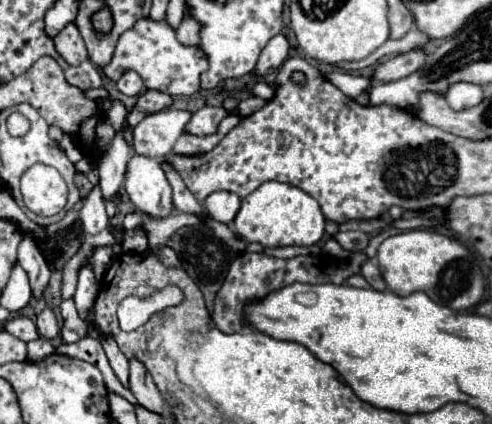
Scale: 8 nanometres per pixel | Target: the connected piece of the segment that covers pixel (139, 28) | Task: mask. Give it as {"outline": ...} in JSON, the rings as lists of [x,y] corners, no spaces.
{"outline":[[[139,19],[129,31],[125,31],[119,37],[113,59],[107,67],[103,67],[103,71],[109,79],[117,81],[125,71],[133,69],[141,75],[143,85],[147,89],[157,89],[157,91],[177,97],[177,95],[197,93],[199,91],[199,75],[203,71],[207,71],[207,67],[209,67],[209,63],[203,57],[203,51],[199,47],[181,45],[175,37],[175,31],[169,27],[167,21]]]}

